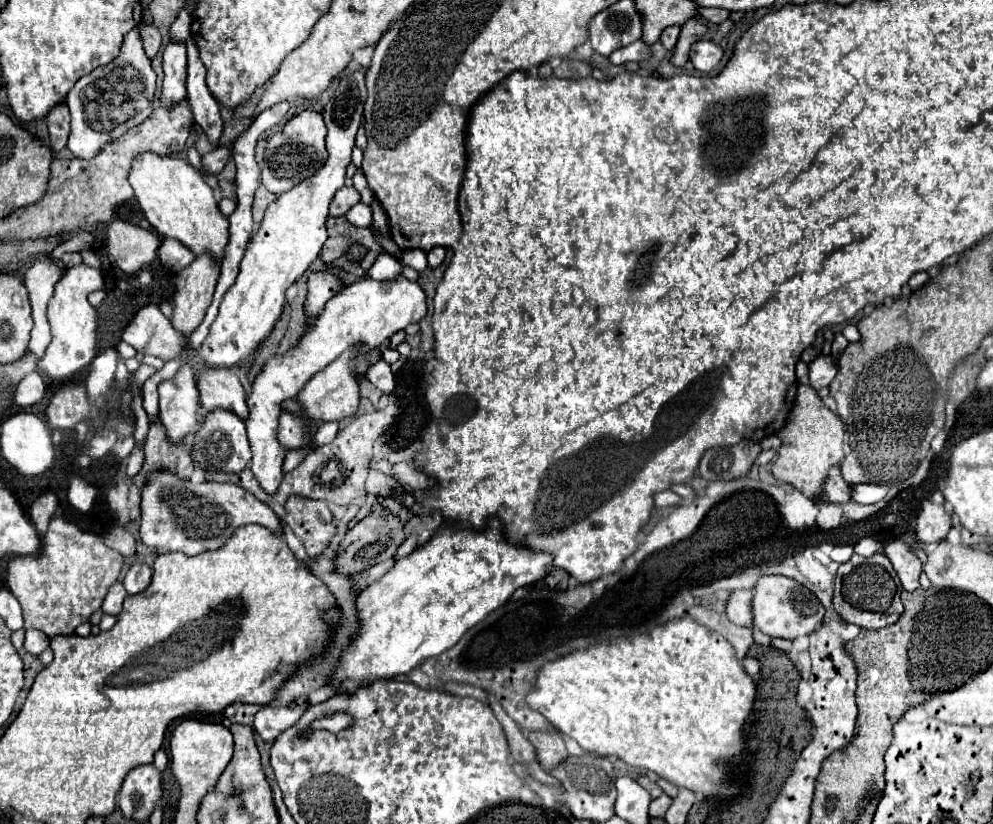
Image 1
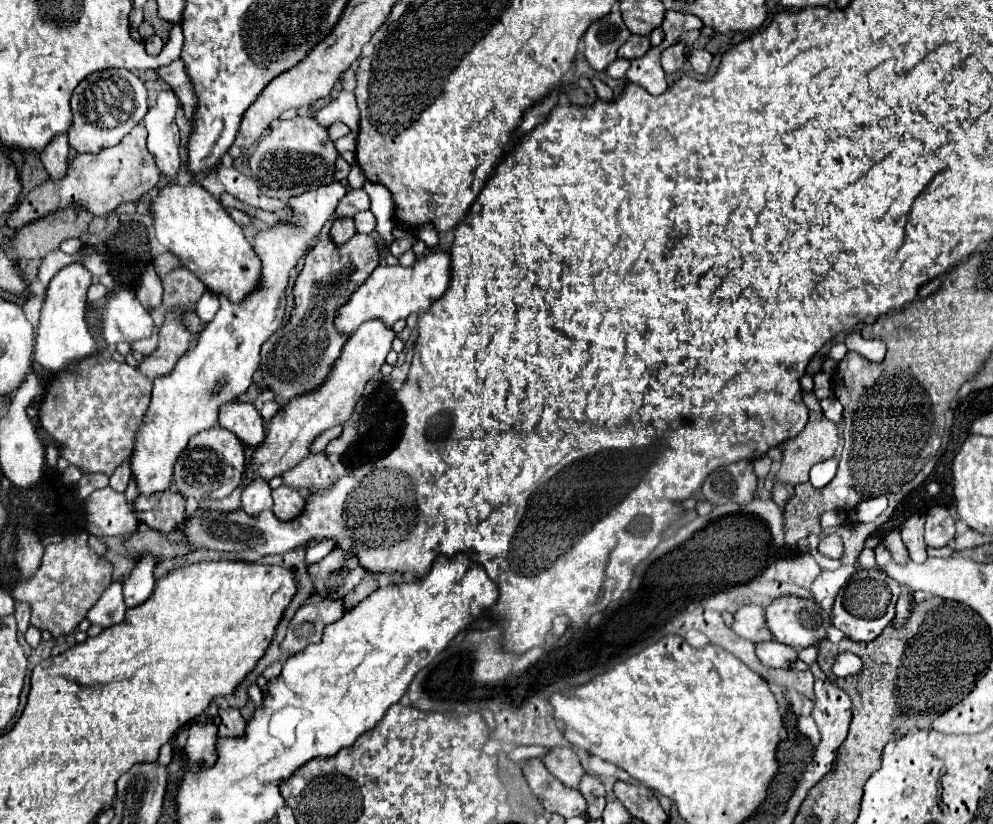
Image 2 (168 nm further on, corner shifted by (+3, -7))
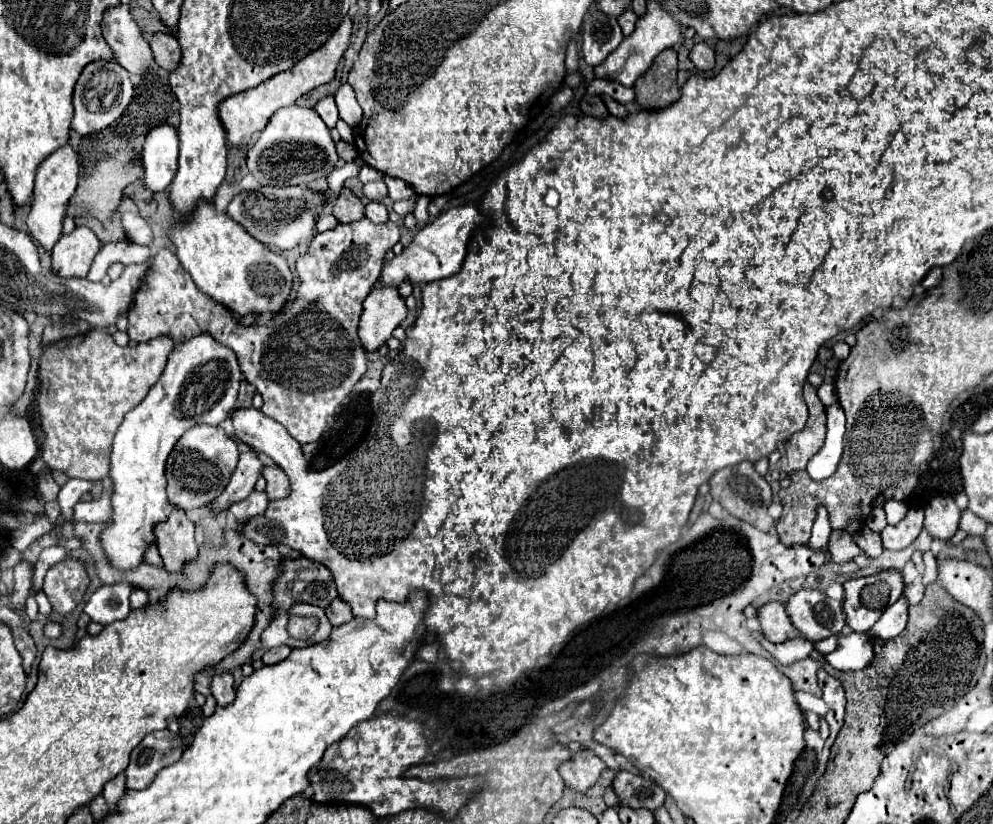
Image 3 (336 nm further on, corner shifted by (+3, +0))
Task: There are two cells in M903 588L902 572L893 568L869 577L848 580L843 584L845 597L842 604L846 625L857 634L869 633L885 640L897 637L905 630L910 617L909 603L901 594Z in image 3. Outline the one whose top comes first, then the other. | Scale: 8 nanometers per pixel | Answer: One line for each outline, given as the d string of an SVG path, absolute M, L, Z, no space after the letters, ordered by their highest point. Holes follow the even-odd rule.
M893 568L883 570L882 573L873 574L869 577L853 578L843 584L844 599L843 612L845 613L846 625L849 625L855 633L869 633L873 625L877 623L883 611L897 602L903 591L902 572Z
M900 595L897 602L883 611L881 618L870 629L869 634L872 637L886 640L897 637L905 630L910 617L909 603L905 598L905 595Z

